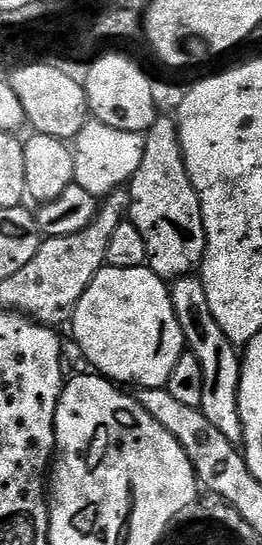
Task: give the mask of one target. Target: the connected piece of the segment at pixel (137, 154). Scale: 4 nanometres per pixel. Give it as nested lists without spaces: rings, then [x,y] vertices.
[[[90,119],[72,142],[74,150],[74,184],[84,187],[88,195],[105,199],[123,188],[136,175],[140,159],[144,159],[145,136],[132,131],[116,131],[104,123]]]

